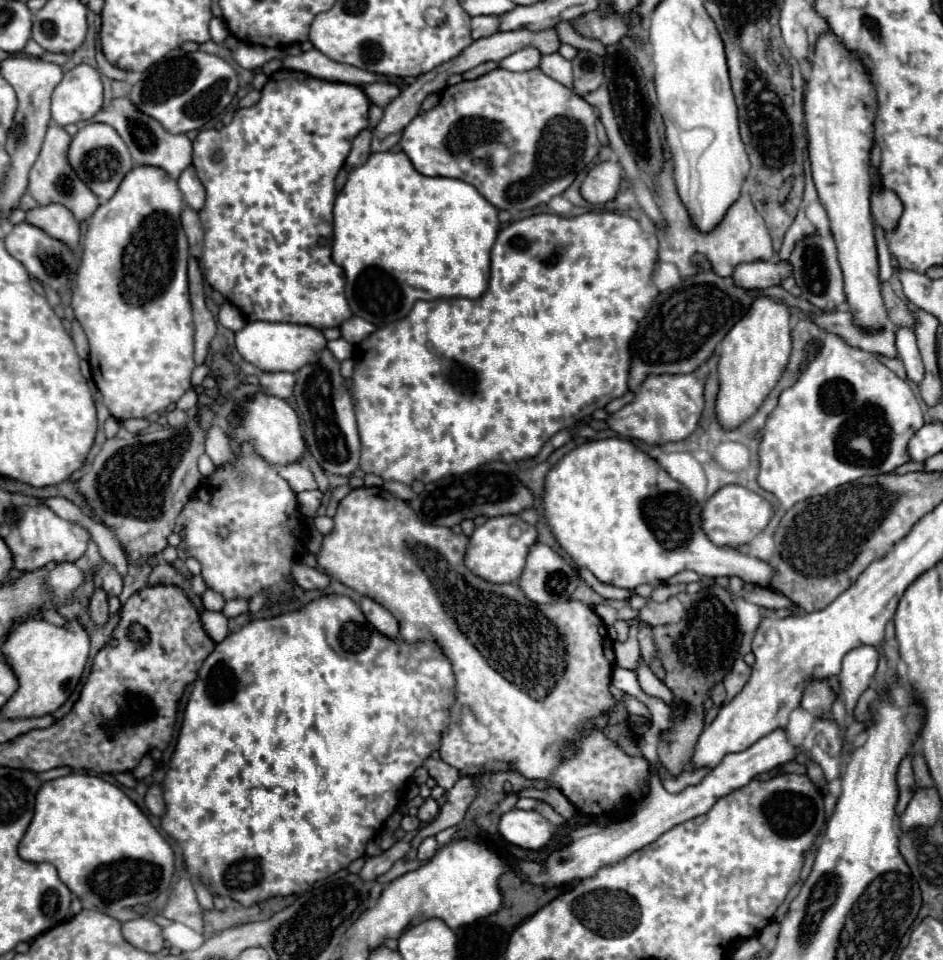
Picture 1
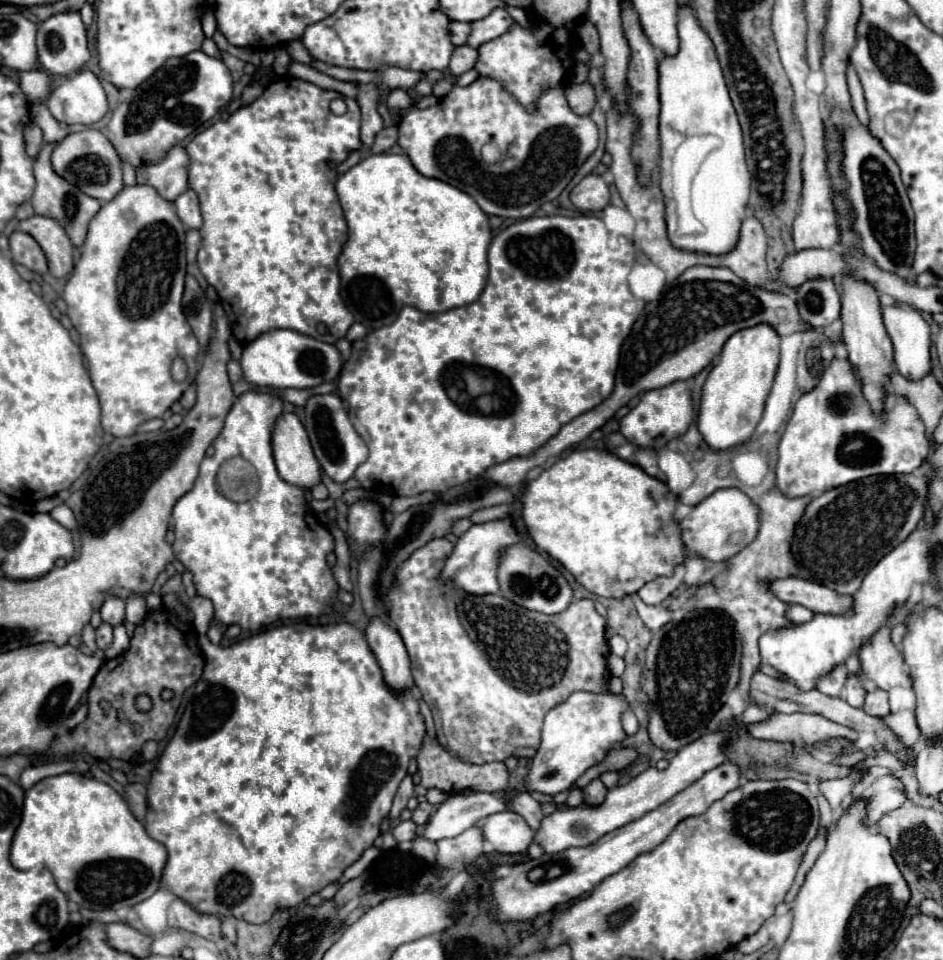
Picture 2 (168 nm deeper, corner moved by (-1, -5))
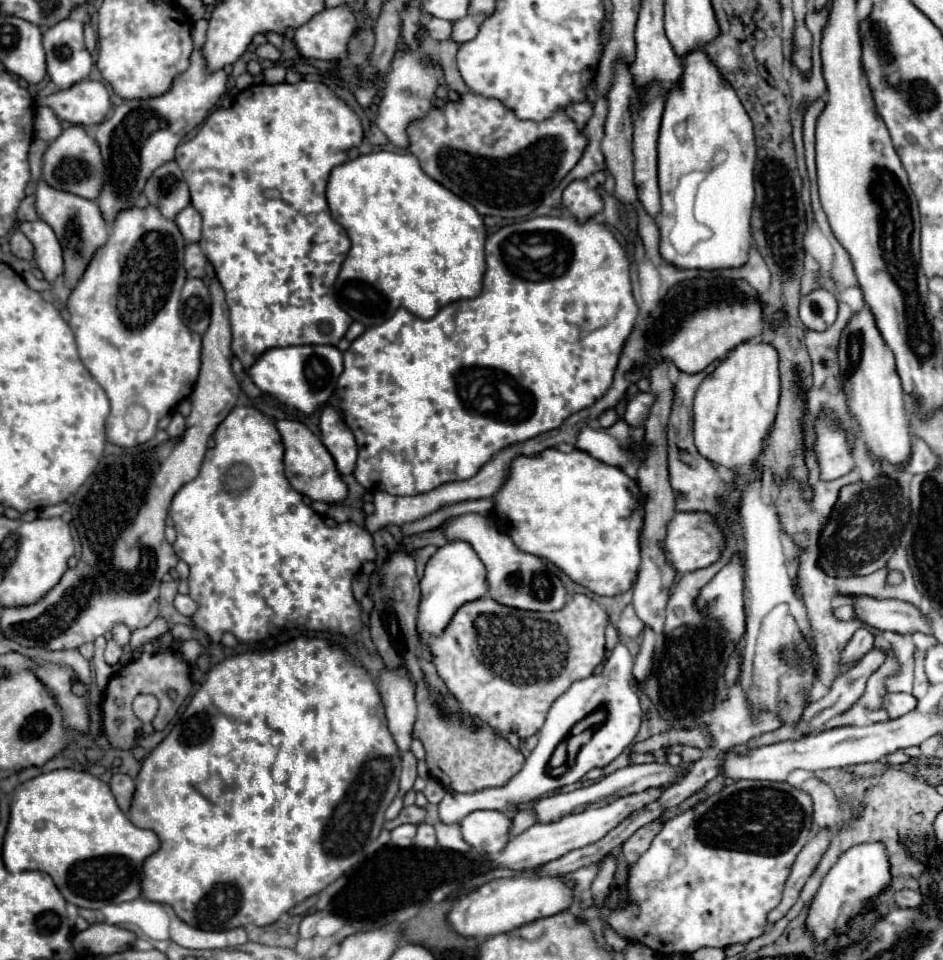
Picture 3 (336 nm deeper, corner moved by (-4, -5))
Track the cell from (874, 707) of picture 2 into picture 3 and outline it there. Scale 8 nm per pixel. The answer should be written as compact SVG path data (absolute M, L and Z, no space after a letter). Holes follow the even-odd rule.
M887 693L883 707L889 713L889 719L897 719L909 711L913 711L917 705L917 699L909 693Z

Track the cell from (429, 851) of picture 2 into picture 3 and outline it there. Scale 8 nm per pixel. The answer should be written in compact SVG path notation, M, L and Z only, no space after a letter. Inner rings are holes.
M421 823L421 825L417 825L415 845L417 845L417 847L421 847L421 849L433 849L433 847L437 845L433 825L429 825L429 823Z

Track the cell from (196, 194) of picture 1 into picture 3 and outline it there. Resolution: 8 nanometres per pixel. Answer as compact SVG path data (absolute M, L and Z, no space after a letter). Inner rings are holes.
M193 205L185 207L177 217L175 223L185 239L185 243L197 243L201 239L201 215L193 209Z

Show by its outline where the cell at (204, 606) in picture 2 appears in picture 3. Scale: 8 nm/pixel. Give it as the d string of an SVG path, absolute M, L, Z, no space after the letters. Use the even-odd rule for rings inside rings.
M181 593L175 595L173 605L175 605L175 609L177 609L181 615L187 615L187 617L191 617L191 615L197 611L197 603L195 603L189 595L181 595Z

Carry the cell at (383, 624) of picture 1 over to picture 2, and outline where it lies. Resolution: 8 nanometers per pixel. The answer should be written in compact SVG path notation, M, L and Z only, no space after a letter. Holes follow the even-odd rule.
M374 617L366 627L366 641L382 667L386 685L394 691L412 689L414 681L410 675L410 659L398 631L388 621Z

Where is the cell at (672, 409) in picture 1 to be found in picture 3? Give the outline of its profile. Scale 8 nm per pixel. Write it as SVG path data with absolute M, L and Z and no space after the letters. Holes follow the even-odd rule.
M639 391L639 393L627 403L627 411L625 411L623 419L625 419L629 425L641 425L641 423L645 421L645 417L649 415L649 405L653 405L653 395Z

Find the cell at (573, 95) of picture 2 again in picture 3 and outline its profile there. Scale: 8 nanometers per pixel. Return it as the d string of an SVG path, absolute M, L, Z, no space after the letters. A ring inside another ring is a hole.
M583 101L583 103L573 103L573 105L569 105L569 107L565 109L565 113L567 113L567 117L569 117L571 121L575 121L577 129L583 129L583 127L587 125L589 117L593 115L593 109L591 109L591 105L589 105L587 101Z

